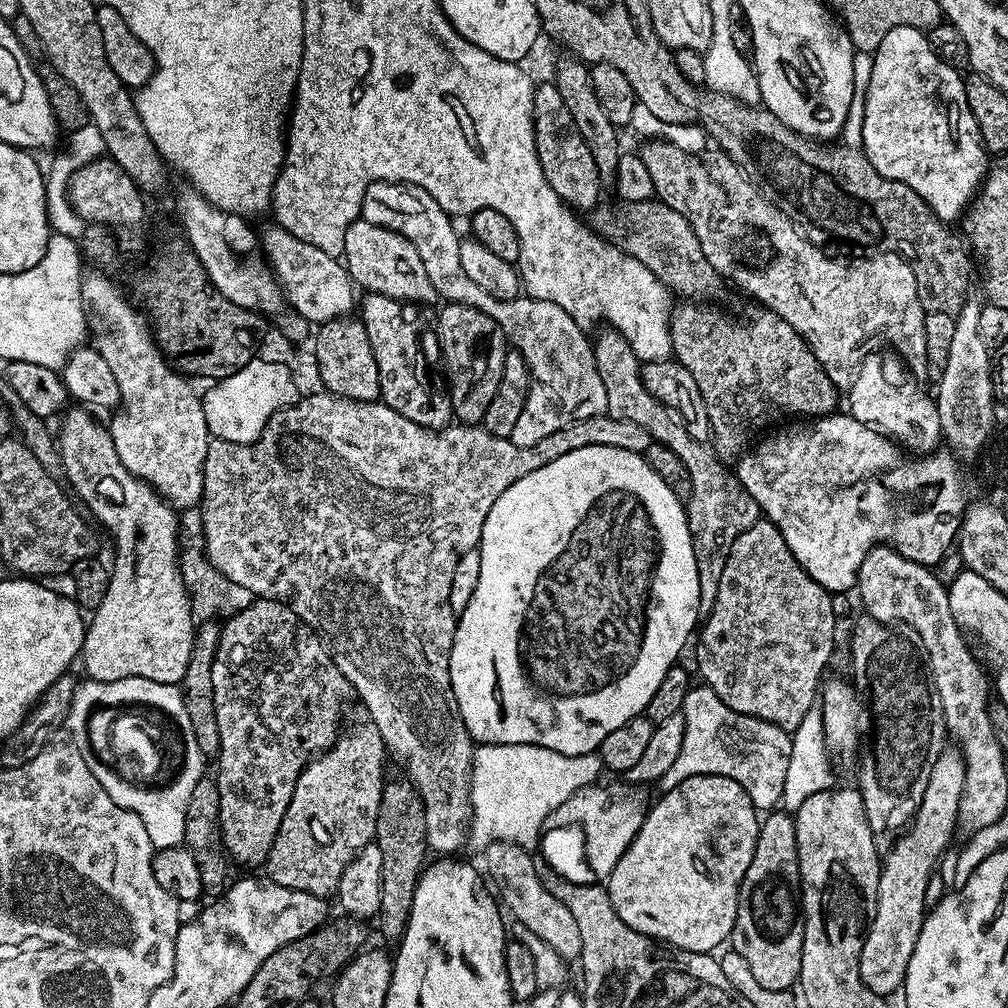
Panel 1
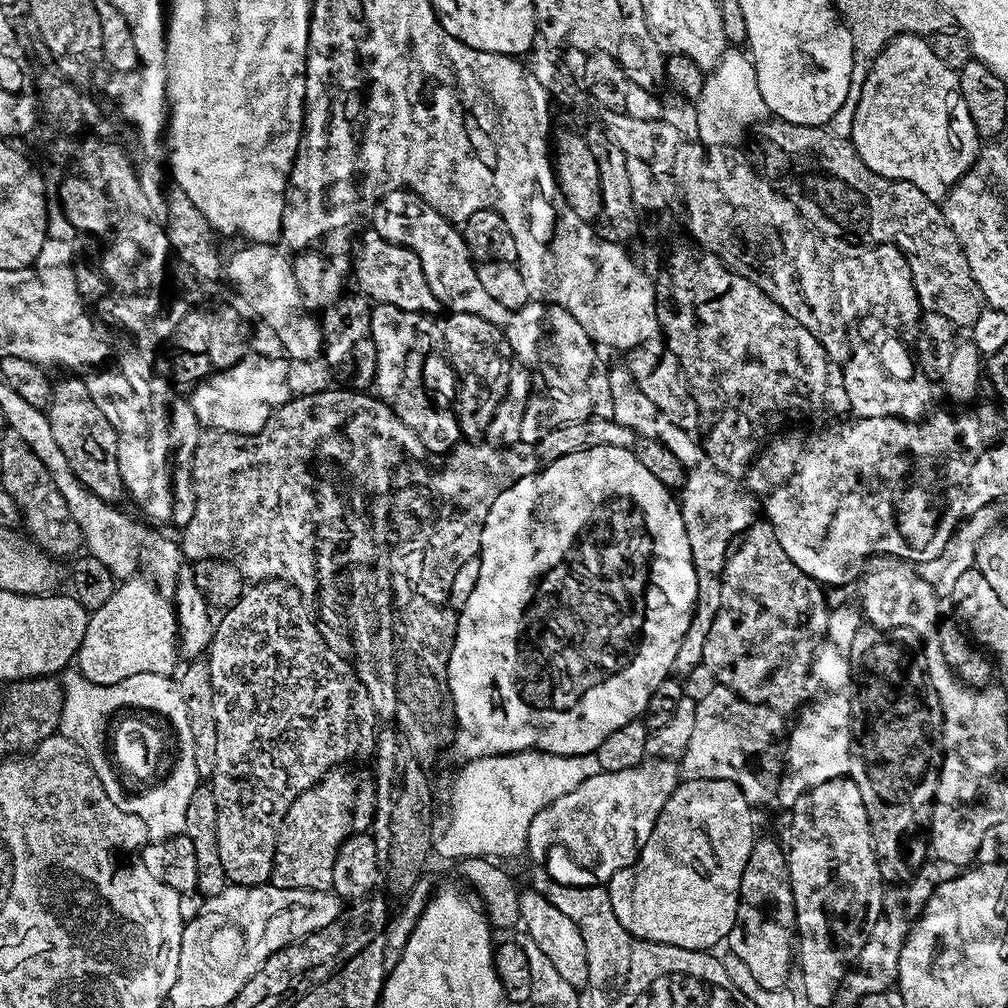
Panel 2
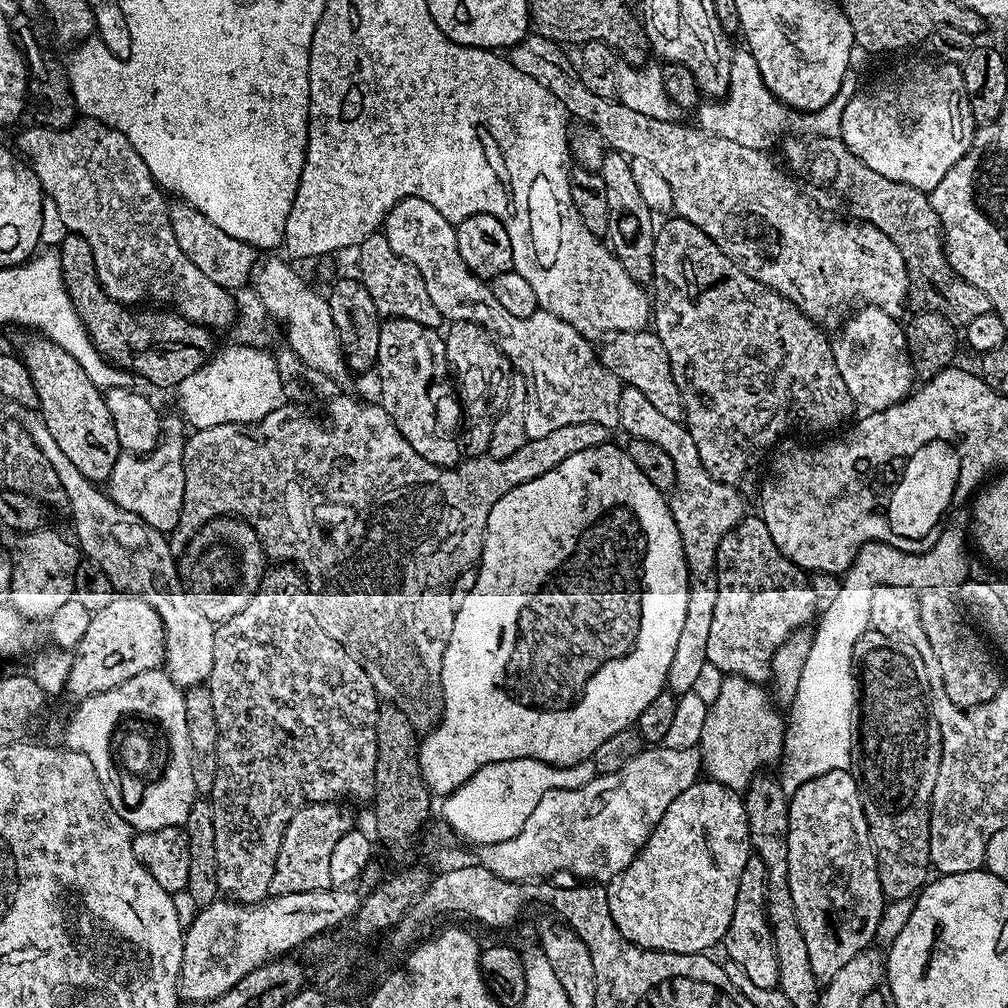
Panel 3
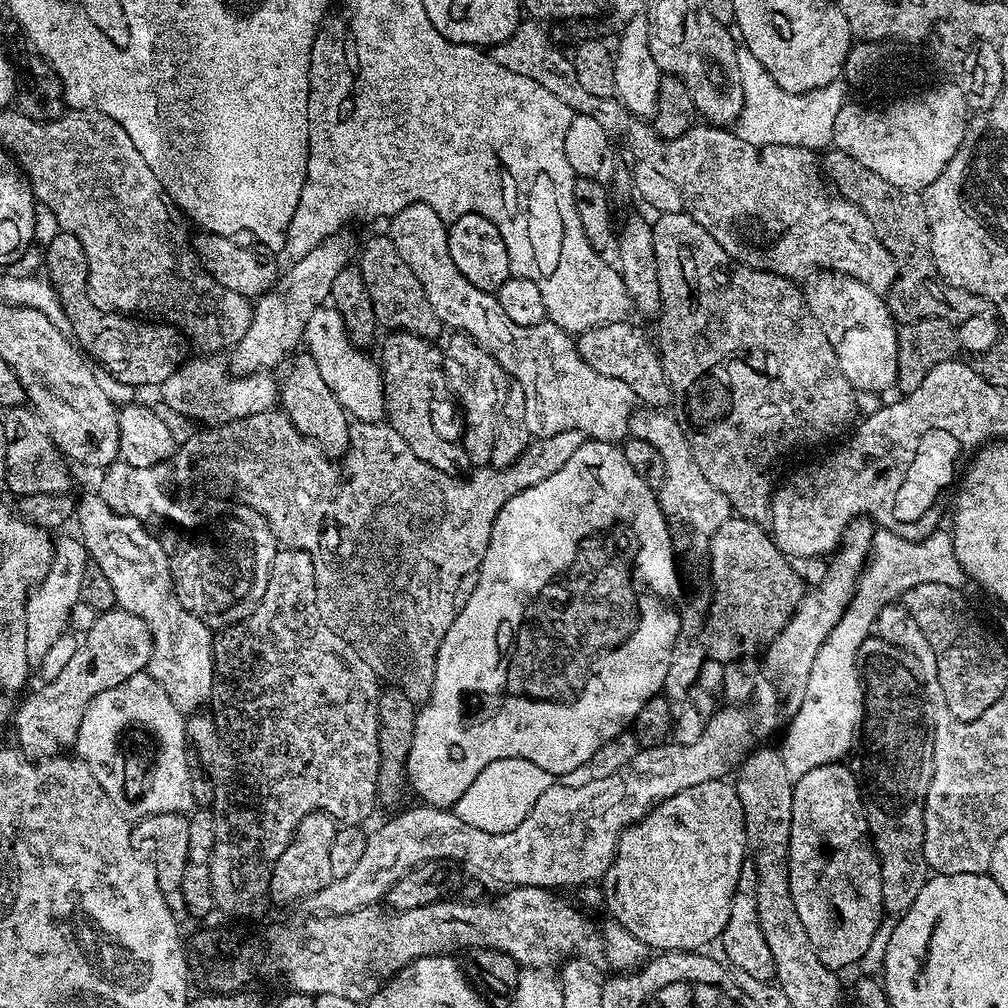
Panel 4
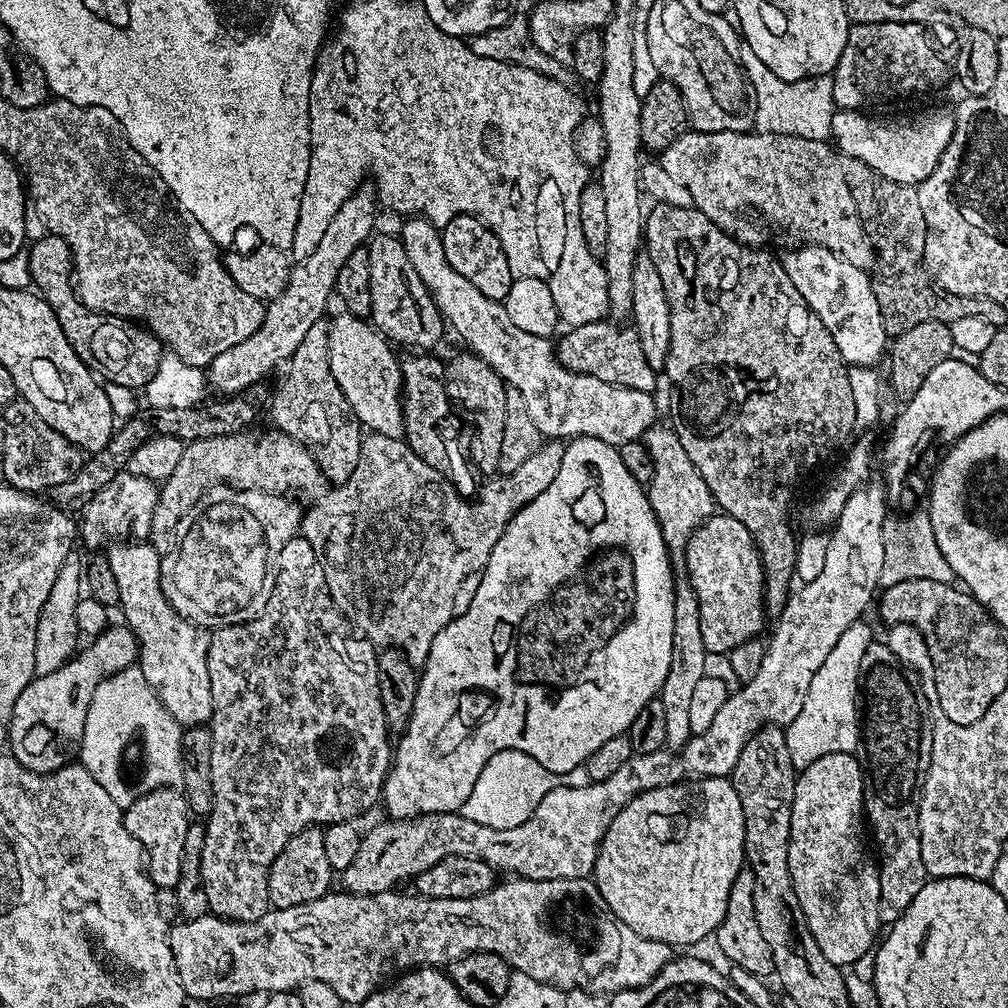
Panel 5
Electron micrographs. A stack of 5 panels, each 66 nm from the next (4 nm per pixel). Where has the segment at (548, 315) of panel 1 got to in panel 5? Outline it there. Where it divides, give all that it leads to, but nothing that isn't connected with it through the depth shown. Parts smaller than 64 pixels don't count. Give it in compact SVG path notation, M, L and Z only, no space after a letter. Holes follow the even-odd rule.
M408 218L404 229L398 232L400 241L404 243L406 254L414 270L418 270L418 278L428 287L436 308L445 321L465 340L467 351L480 356L496 371L510 388L516 388L522 394L526 406L530 410L530 418L534 418L534 426L538 426L541 437L544 438L575 438L589 436L602 442L619 446L631 440L640 440L649 428L657 423L656 404L653 393L642 390L630 390L610 382L602 382L602 378L587 376L581 372L572 372L564 368L556 356L553 341L547 336L526 334L526 330L518 330L514 322L510 322L510 314L506 314L503 303L499 300L486 298L482 290L477 290L467 278L462 278L450 262L446 262L446 250L442 250L441 229L429 220L423 218Z

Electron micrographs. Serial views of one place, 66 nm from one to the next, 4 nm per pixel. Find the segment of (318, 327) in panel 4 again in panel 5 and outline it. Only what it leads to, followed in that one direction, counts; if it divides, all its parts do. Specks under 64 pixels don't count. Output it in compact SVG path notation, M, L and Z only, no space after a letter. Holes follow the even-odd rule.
M341 311L340 317L330 324L328 341L330 342L330 370L334 374L334 382L346 394L346 402L354 410L356 419L369 433L377 432L383 436L404 436L404 405L402 403L402 377L400 375L400 360L395 356L393 345L385 340L381 332L367 319L351 316L349 312Z

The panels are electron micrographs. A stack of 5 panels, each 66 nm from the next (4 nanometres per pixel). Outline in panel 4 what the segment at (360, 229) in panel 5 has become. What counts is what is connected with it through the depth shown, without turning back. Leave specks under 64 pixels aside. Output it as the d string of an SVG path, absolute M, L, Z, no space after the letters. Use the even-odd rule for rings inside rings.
M344 235L326 238L318 242L318 246L314 246L314 250L306 254L306 258L291 261L282 276L284 292L265 292L255 301L250 330L242 334L242 338L230 352L230 368L235 375L247 376L250 372L276 370L288 355L291 357L297 351L296 347L301 347L306 322L310 322L314 310L331 297L334 278L338 278L340 271L353 263L352 240Z

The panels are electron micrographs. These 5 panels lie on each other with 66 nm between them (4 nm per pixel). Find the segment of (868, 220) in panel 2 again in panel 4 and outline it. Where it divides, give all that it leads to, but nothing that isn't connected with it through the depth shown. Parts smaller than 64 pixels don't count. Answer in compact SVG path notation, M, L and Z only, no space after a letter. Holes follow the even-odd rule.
M825 151L822 156L822 168L829 177L832 175L836 179L836 184L840 187L837 188L839 195L857 204L866 214L866 218L870 218L874 234L878 234L882 246L886 246L886 250L890 250L894 258L896 281L886 293L888 309L892 311L893 320L900 324L909 324L922 318L938 318L959 326L971 316L993 315L994 309L989 301L961 288L950 286L937 274L932 257L930 226L919 191L894 186L894 182L886 182L882 174L866 170L862 162L850 158L850 154L845 152Z

